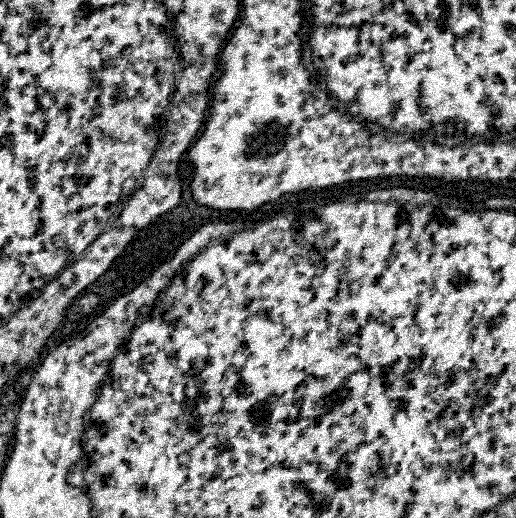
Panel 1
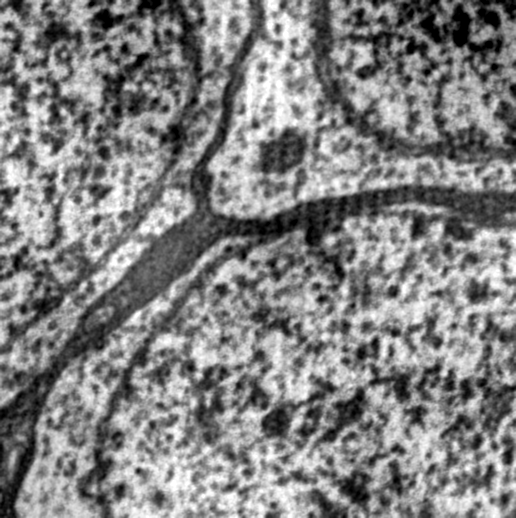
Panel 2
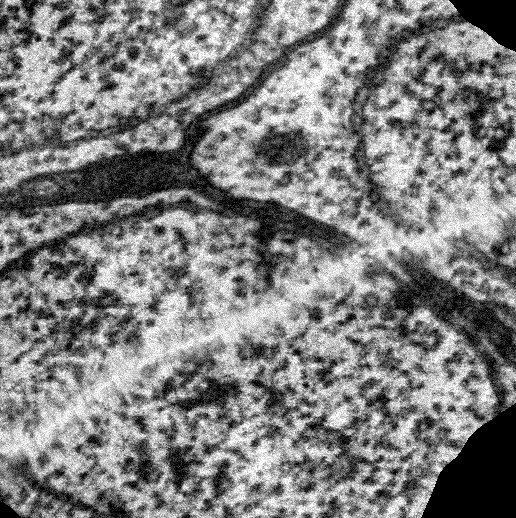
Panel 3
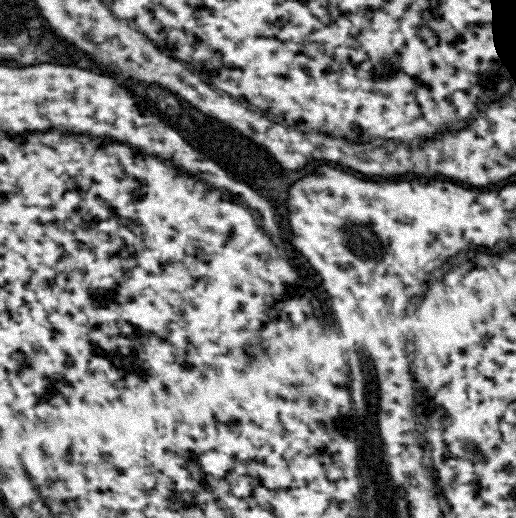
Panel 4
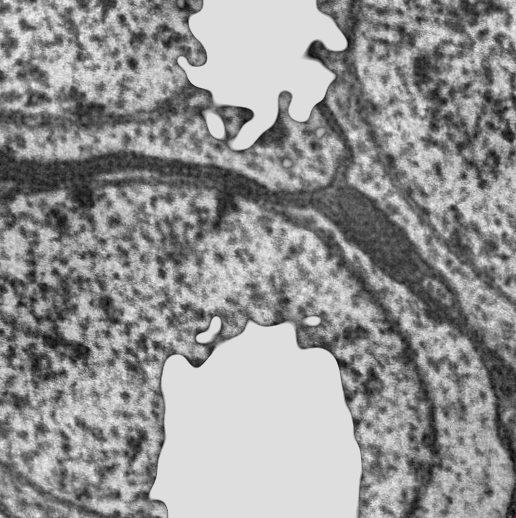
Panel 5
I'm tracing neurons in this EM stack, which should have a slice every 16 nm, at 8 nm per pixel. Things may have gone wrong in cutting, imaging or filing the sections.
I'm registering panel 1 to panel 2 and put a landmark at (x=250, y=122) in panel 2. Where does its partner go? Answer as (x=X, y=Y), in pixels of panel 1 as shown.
(x=233, y=111)

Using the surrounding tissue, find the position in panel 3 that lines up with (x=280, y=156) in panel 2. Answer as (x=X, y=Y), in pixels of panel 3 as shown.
(x=279, y=149)

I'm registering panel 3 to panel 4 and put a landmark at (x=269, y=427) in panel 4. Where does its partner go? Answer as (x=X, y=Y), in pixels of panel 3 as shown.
(x=351, y=353)

